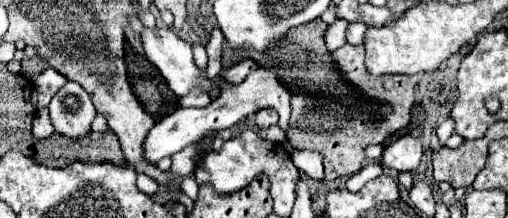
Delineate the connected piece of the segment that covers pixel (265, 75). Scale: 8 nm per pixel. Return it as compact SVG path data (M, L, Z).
M260 67L258 71L252 71L240 85L224 87L222 95L216 101L212 101L208 107L204 107L204 109L176 109L172 115L158 121L152 127L152 133L148 133L148 139L144 141L144 145L146 145L144 151L148 155L148 161L158 163L164 157L172 157L174 153L182 151L186 145L200 141L204 135L230 129L232 125L244 121L248 115L256 113L256 109L264 109L264 107L272 107L278 111L278 115L280 115L278 125L282 131L288 133L290 91L286 87L280 87L280 83L278 83L276 75L272 75L272 71Z

